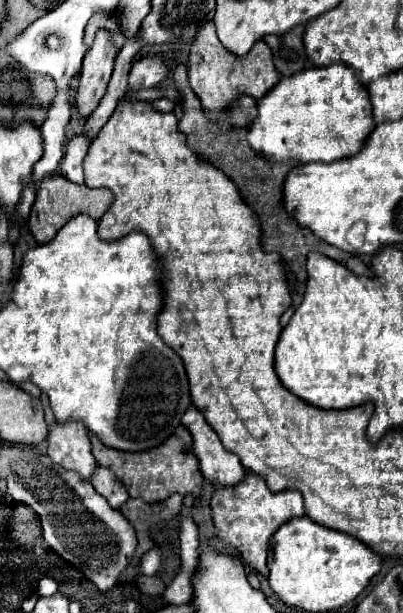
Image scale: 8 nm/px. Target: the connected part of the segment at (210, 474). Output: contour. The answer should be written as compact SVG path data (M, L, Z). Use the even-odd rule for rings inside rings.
M190 407L182 417L182 425L192 433L194 455L198 455L202 475L212 485L232 487L244 481L246 469L242 467L240 459L222 445L216 431L206 423L204 415L198 409Z

